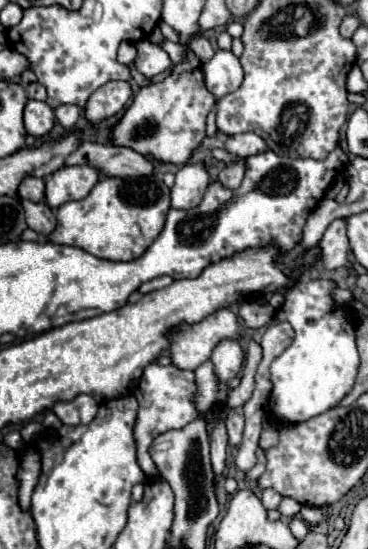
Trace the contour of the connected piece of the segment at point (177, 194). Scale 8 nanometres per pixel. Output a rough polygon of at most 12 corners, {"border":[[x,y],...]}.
{"border":[[204,162],[184,164],[172,186],[172,208],[194,208],[210,184]]}

